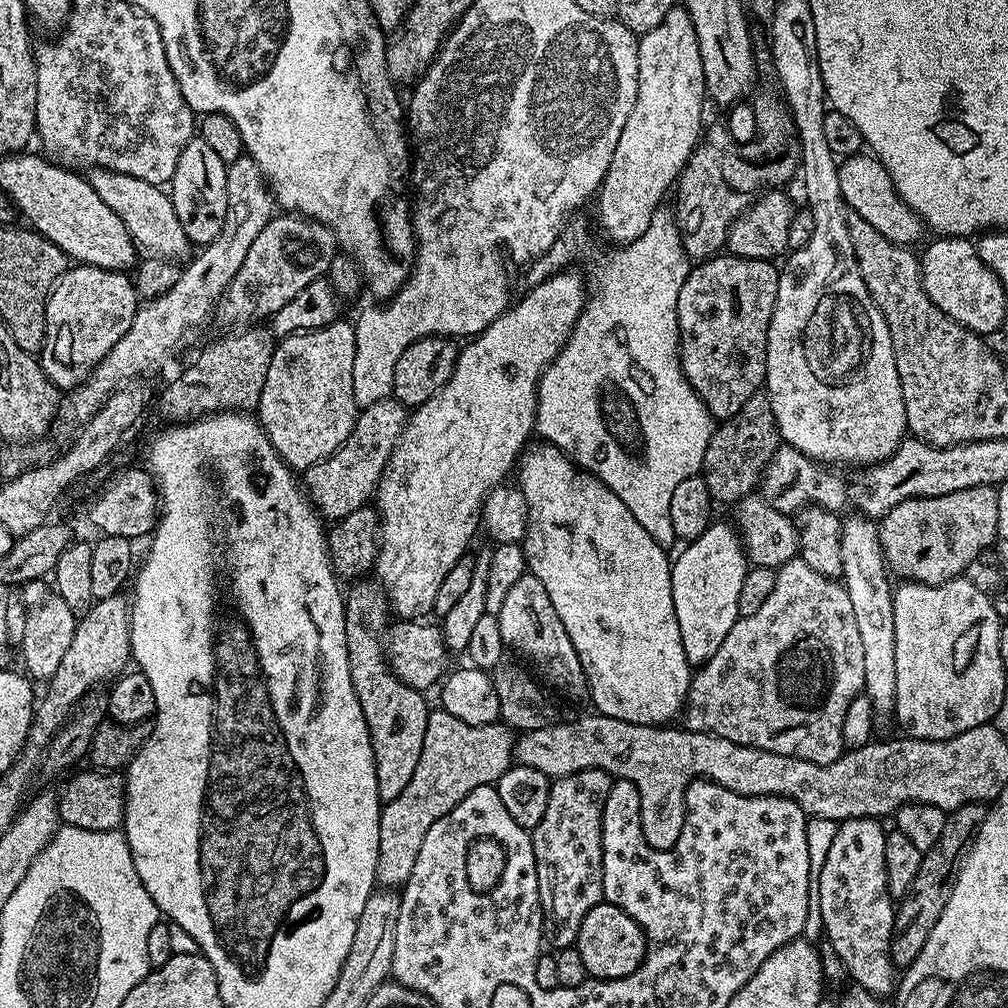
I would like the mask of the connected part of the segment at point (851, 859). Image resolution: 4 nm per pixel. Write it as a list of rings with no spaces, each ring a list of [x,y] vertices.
[[[863,816],[839,821],[822,874],[819,875],[819,905],[822,906],[824,936],[842,960],[852,984],[870,990],[870,994],[891,997],[898,987],[898,969],[892,963],[892,931],[896,904],[886,886],[886,828],[879,819]]]

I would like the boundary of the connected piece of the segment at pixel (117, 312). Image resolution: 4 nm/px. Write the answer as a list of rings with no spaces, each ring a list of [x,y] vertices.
[[[89,264],[69,267],[52,287],[46,302],[46,334],[38,359],[48,381],[60,390],[81,387],[96,364],[114,350],[114,342],[130,330],[137,307],[136,285],[131,275]]]

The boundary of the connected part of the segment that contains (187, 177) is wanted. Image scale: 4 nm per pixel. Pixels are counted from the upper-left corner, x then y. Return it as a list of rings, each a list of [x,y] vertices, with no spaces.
[[[193,138],[182,150],[170,181],[170,195],[174,214],[178,214],[182,230],[186,230],[189,245],[203,246],[214,242],[222,230],[228,206],[226,178],[227,167],[222,158],[218,158],[218,154],[214,154],[214,150],[210,150],[204,140]]]

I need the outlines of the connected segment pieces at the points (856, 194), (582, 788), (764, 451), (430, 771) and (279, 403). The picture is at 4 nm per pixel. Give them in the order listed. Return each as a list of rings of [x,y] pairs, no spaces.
[[[871,154],[845,156],[838,164],[838,186],[842,190],[845,205],[855,215],[866,218],[882,238],[901,246],[915,245],[915,240],[923,232],[926,225],[916,211],[908,205],[898,194],[886,166]]]
[[[591,768],[552,780],[542,822],[531,829],[538,870],[538,898],[544,915],[543,943],[559,950],[575,945],[582,918],[604,900],[602,886],[602,814],[613,777]]]
[[[761,390],[746,398],[742,410],[723,421],[713,431],[706,446],[702,475],[713,501],[735,502],[743,496],[753,495],[760,483],[760,473],[780,448],[781,443],[780,431],[767,391]]]
[[[443,710],[429,711],[426,738],[422,738],[422,758],[410,777],[406,790],[398,798],[387,801],[380,810],[378,826],[378,866],[376,879],[385,889],[399,889],[410,878],[422,838],[426,830],[438,822],[473,788],[483,784],[495,785],[506,769],[514,763],[514,732],[507,724],[470,726],[454,714]]]
[[[344,318],[332,324],[312,328],[308,332],[296,332],[285,336],[273,347],[270,366],[266,370],[266,386],[262,386],[262,398],[258,419],[272,443],[272,448],[293,470],[303,470],[322,462],[334,450],[346,442],[358,415],[354,402],[354,354],[356,353],[356,330]]]

